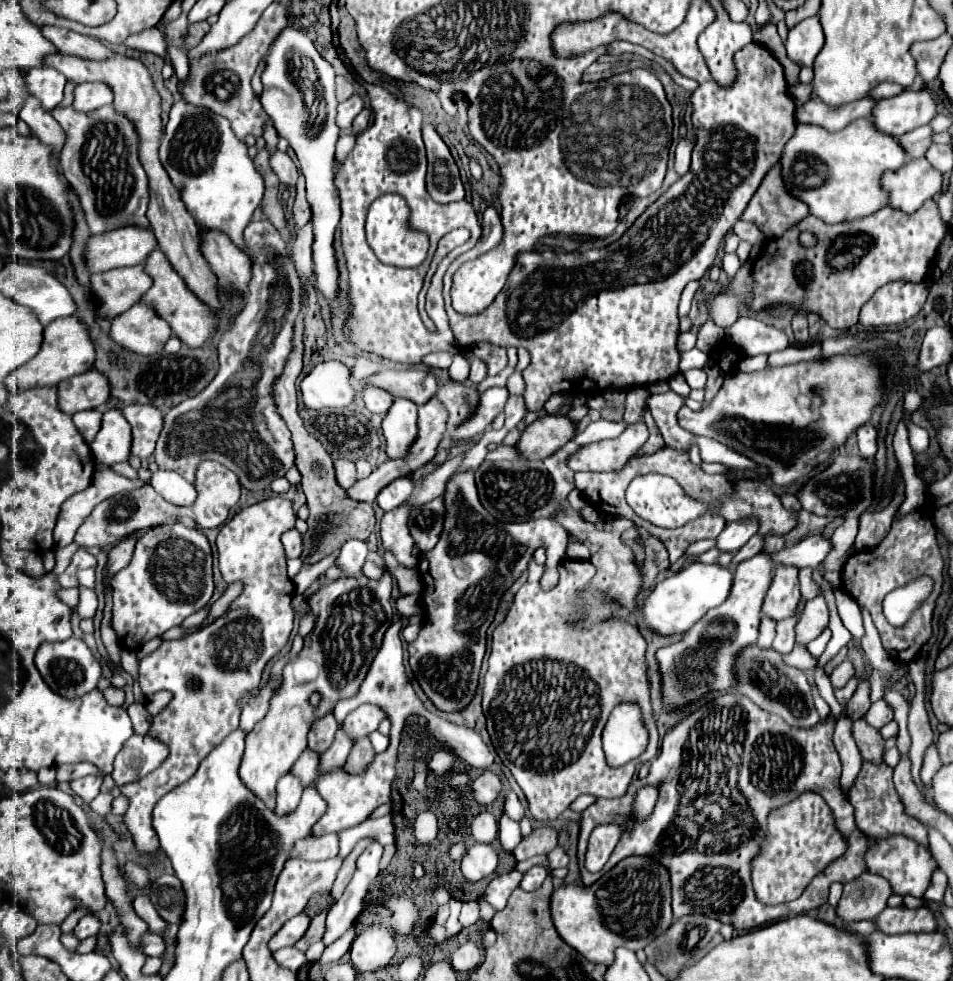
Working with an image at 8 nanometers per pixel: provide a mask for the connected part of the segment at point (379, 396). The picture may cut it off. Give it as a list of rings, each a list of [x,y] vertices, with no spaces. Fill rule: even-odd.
[[[365,386],[361,390],[361,396],[365,400],[365,406],[369,412],[375,412],[375,414],[381,414],[385,416],[387,410],[391,408],[391,402],[393,402],[393,396],[385,390],[379,390],[375,386]]]

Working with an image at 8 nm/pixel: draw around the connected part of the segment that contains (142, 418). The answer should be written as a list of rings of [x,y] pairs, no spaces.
[[[125,406],[123,408],[123,416],[127,418],[127,422],[133,428],[133,446],[131,446],[131,454],[139,456],[139,458],[149,458],[155,450],[155,442],[163,430],[163,416],[165,412],[161,412],[155,406]]]

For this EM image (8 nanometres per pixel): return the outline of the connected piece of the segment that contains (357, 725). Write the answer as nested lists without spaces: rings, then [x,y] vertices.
[[[363,704],[345,718],[343,726],[345,726],[345,732],[351,738],[361,738],[361,736],[367,736],[367,734],[375,732],[379,722],[385,720],[385,718],[387,718],[387,714],[379,706]]]

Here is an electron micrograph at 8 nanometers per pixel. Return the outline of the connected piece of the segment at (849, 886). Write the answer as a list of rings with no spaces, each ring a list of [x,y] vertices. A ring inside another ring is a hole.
[[[861,874],[859,882],[847,882],[843,888],[843,896],[837,904],[837,916],[843,918],[843,922],[857,922],[857,920],[873,920],[885,906],[887,906],[887,898],[891,896],[891,886],[875,874]]]

